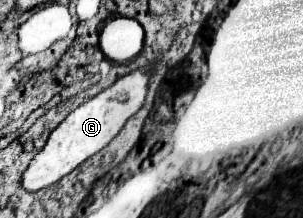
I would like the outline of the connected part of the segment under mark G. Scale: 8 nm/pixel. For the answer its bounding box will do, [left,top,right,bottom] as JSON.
[21,65,151,191]

